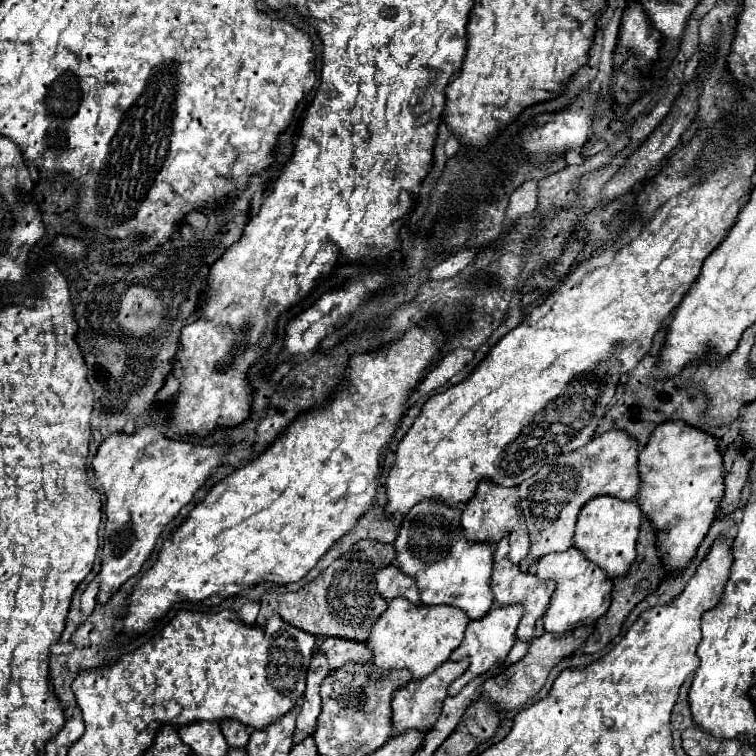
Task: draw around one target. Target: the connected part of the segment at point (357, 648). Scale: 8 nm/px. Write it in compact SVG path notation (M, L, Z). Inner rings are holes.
M325 637L321 641L321 651L329 659L329 669L339 669L347 663L365 663L373 659L373 651L365 645L357 645L355 641L341 641L339 637Z

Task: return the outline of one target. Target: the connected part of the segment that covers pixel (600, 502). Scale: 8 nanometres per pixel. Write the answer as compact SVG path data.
M593 497L579 513L573 545L579 547L585 557L607 571L609 577L621 577L627 573L629 563L635 559L635 543L641 525L641 509L637 501L617 501L615 497Z

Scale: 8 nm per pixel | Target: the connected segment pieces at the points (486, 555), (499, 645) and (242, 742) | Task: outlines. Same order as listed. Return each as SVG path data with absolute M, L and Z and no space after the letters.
M425 499L417 503L401 521L399 535L395 539L395 549L397 549L397 561L403 573L415 577L419 593L421 593L421 603L423 605L453 605L463 609L469 619L481 619L491 607L493 607L493 593L489 589L489 577L493 569L493 543L475 543L469 541L461 529L461 507L463 505L447 505L439 499Z
M505 605L505 607L493 607L481 621L471 621L467 625L467 631L465 631L465 639L463 643L451 653L451 661L459 661L463 657L469 657L471 665L469 669L459 677L455 679L451 685L449 685L449 695L457 695L473 677L481 675L481 673L487 673L489 669L505 663L511 647L513 647L513 641L515 641L515 629L519 625L519 619L521 619L521 605Z
M219 721L219 727L231 747L245 747L249 741L249 729L239 721Z

